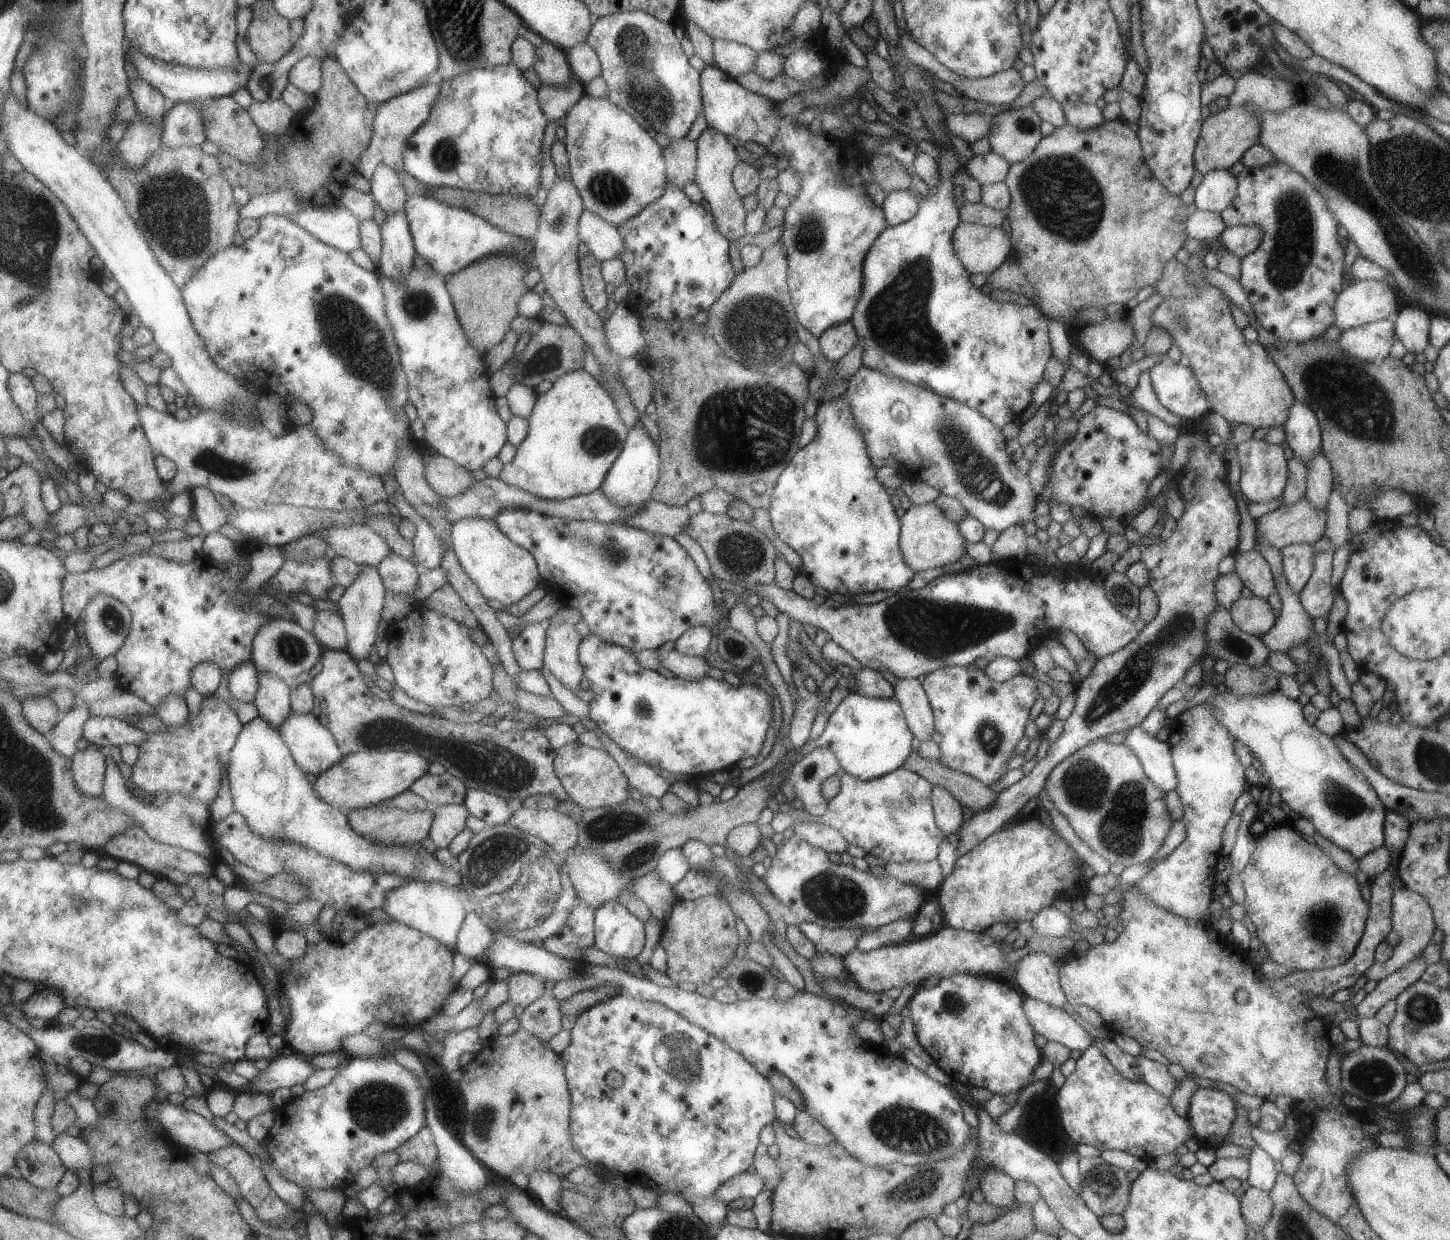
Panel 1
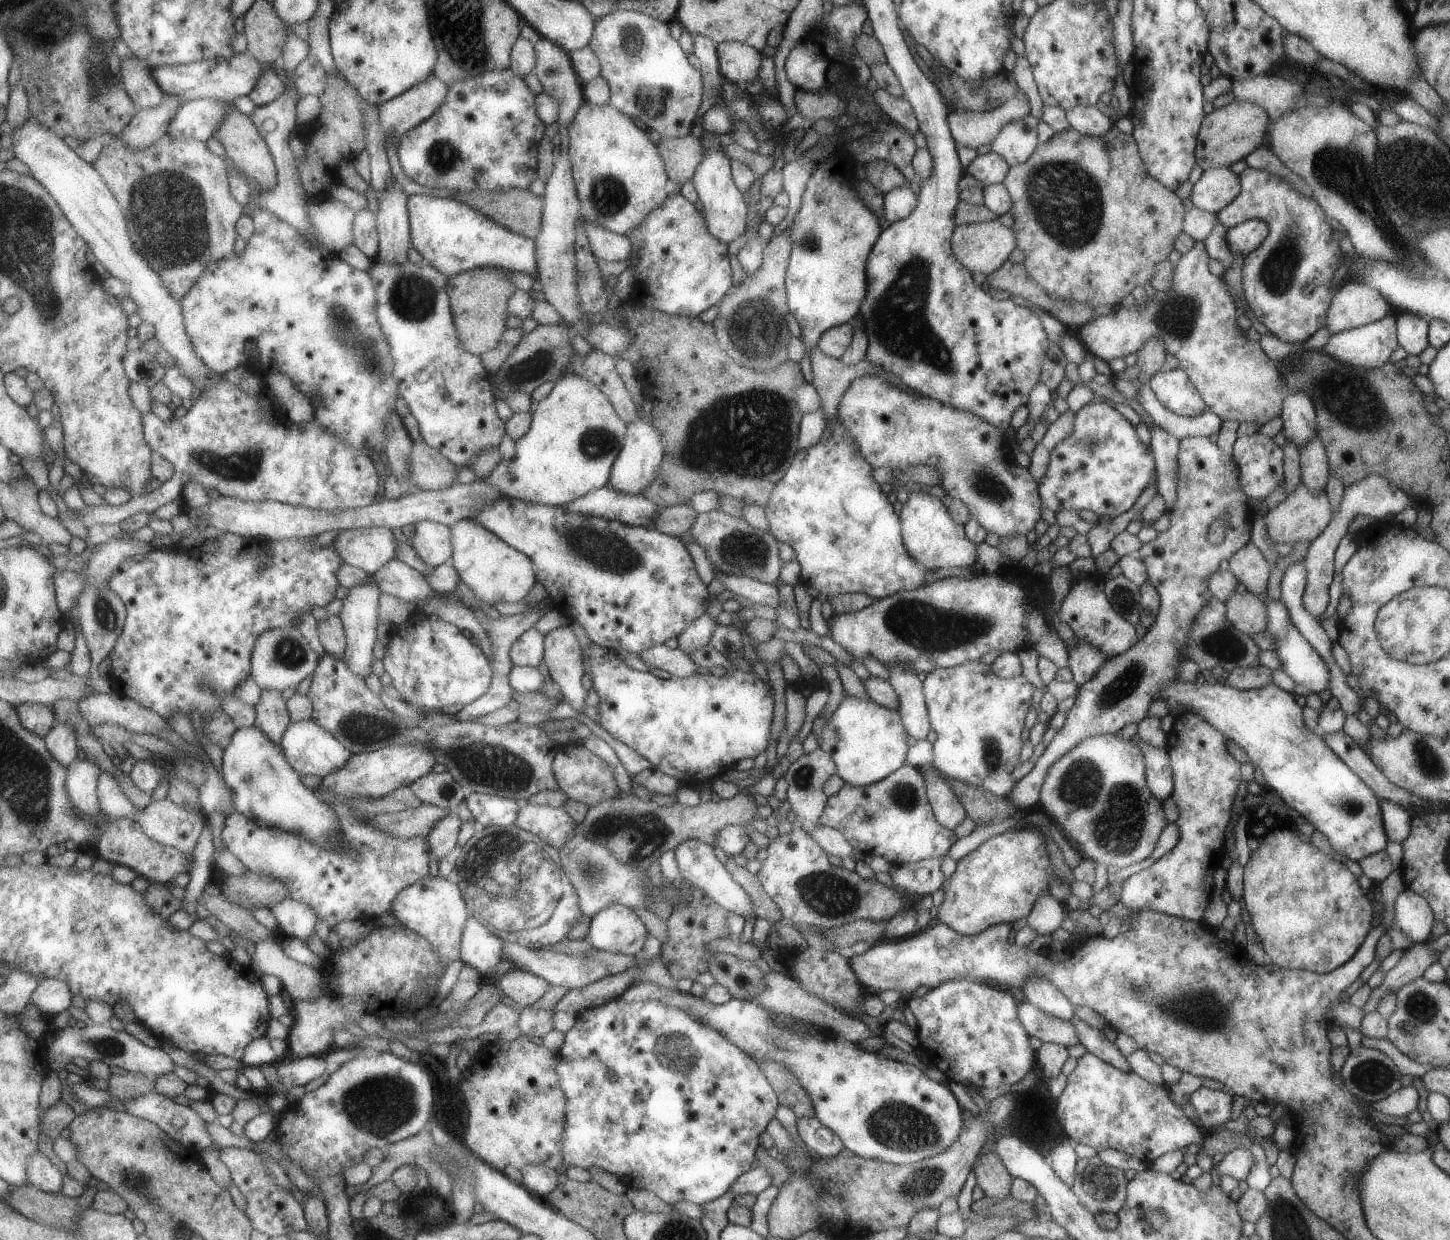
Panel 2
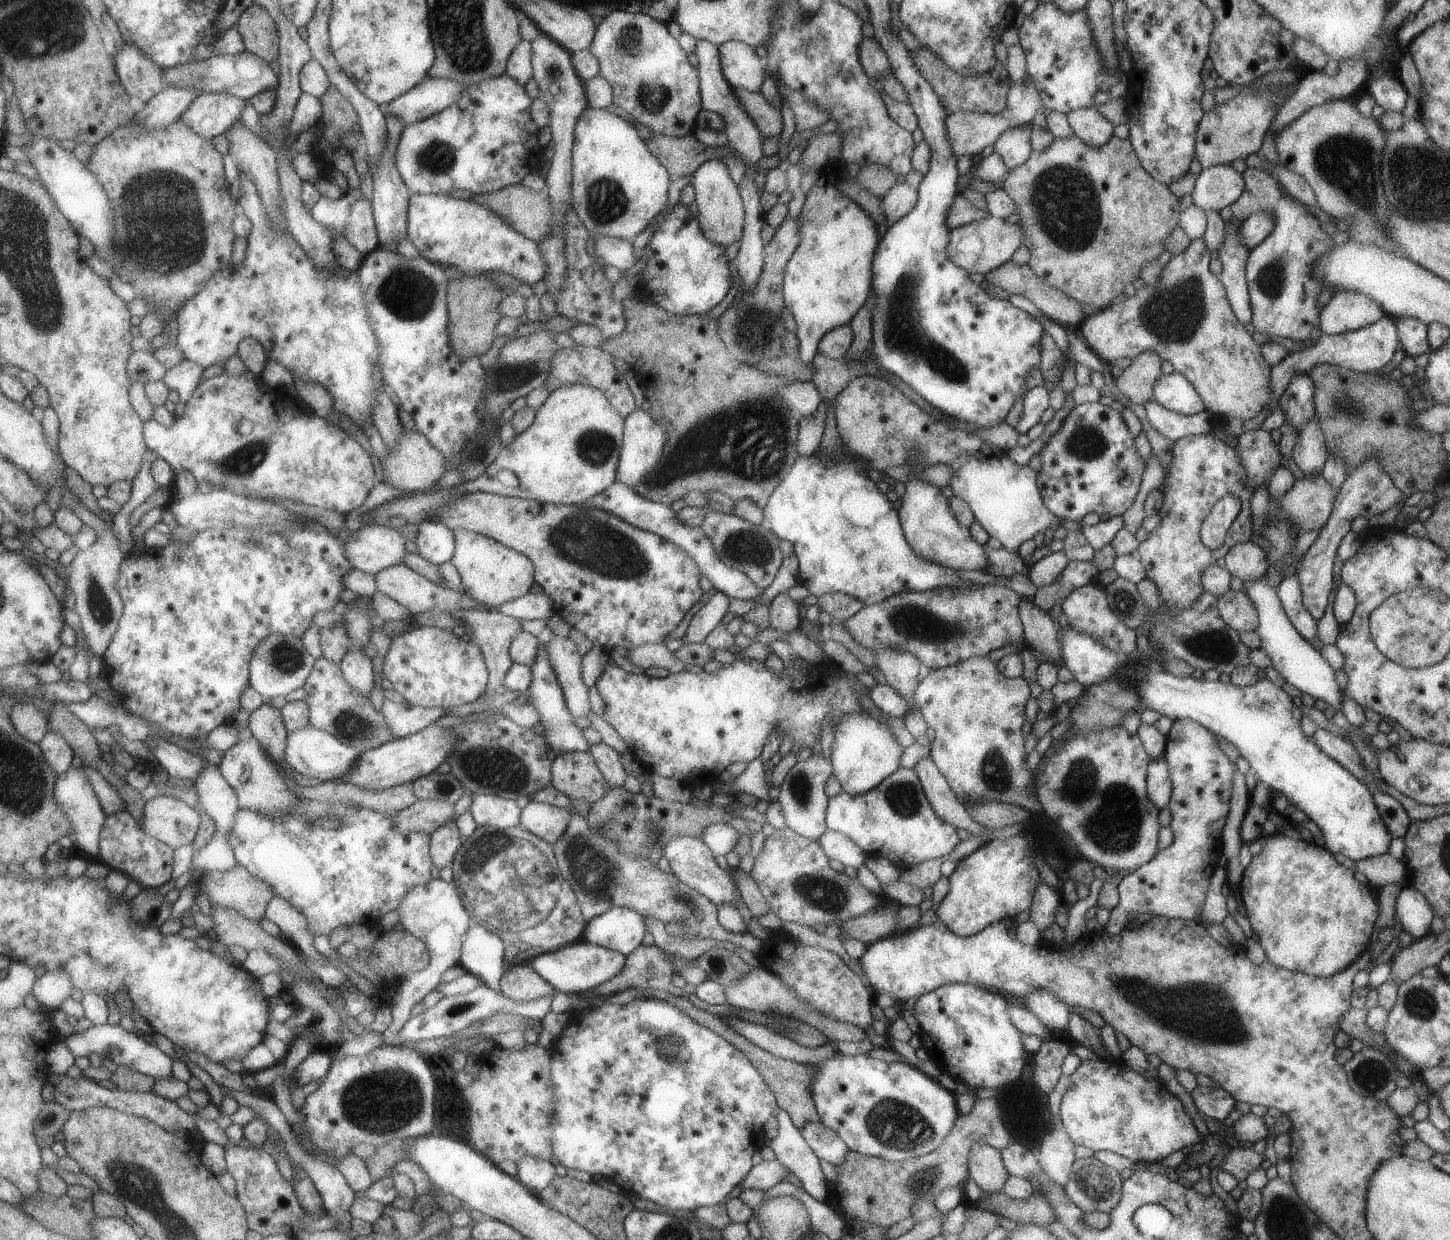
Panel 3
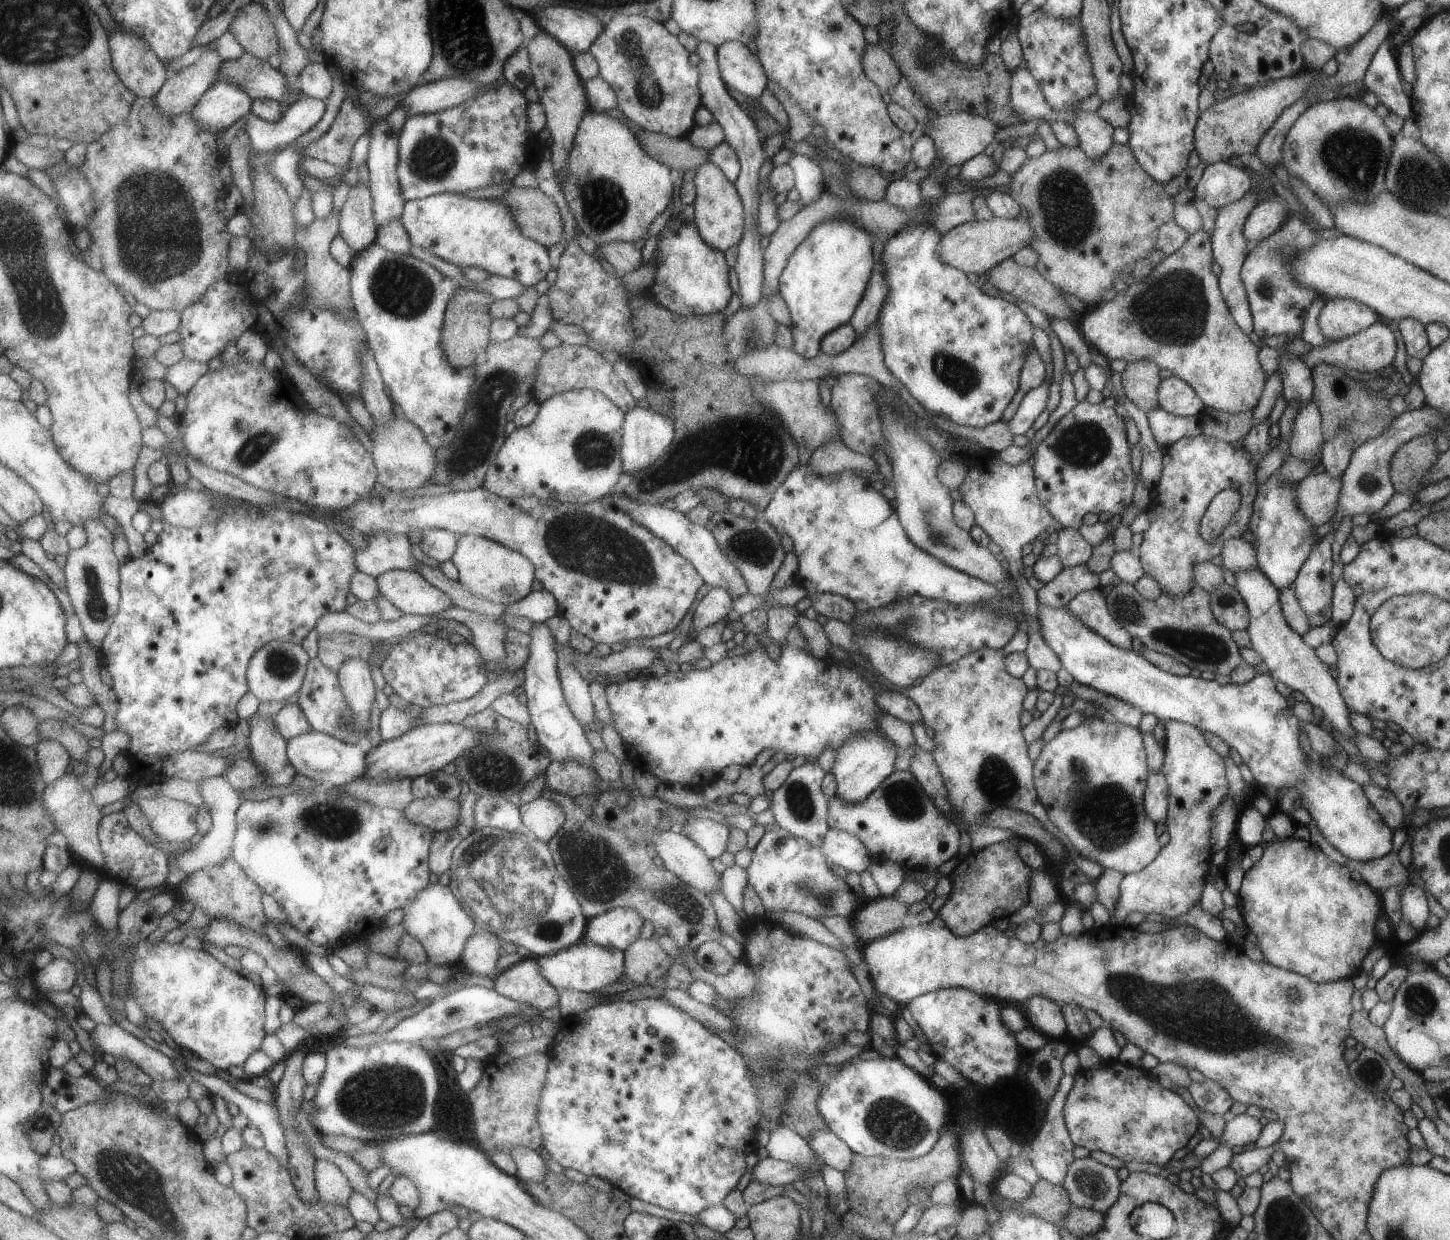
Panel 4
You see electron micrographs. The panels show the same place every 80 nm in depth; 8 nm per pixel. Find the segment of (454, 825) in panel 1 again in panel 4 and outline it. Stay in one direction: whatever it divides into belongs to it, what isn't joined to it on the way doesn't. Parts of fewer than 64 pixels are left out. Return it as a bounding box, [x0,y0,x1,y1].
[431,826,463,876]

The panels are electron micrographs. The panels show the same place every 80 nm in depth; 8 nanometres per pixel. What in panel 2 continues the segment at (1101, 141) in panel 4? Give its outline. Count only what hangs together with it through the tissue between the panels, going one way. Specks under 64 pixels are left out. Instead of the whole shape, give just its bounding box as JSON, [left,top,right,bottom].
[1066,105,1114,136]

